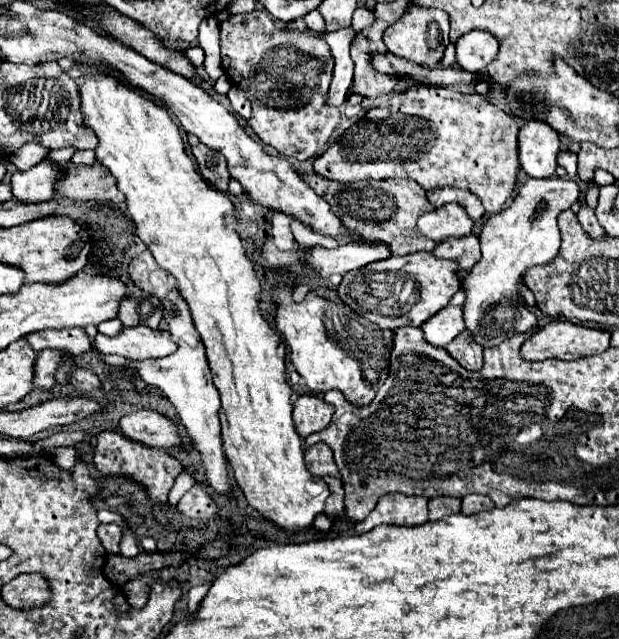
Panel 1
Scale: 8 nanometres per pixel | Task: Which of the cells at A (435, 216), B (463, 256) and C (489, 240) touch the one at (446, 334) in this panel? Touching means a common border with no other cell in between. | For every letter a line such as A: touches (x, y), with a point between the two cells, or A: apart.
A: apart
B: apart
C: touches (462, 318)

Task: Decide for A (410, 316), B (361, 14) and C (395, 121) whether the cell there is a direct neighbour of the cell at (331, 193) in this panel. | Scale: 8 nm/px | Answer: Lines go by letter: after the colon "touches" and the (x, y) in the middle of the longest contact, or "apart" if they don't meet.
A: touches (411, 252)
B: apart
C: touches (372, 179)

